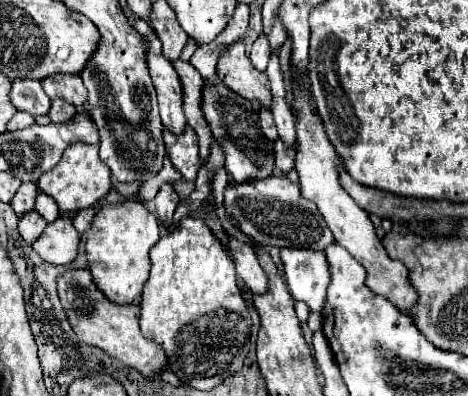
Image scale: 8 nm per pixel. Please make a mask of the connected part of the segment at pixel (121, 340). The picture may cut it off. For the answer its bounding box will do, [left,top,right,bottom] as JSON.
[56,270,166,376]

